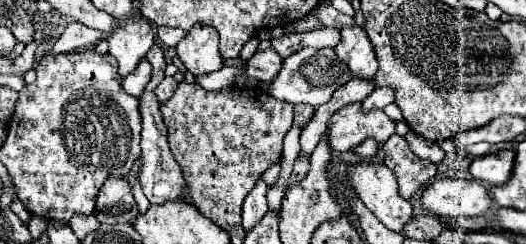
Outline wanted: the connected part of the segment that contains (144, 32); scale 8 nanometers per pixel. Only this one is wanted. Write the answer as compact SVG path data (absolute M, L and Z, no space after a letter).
M133 17L119 23L119 27L107 37L109 55L119 61L119 75L125 77L137 69L137 63L147 55L155 41L153 27L145 17Z

